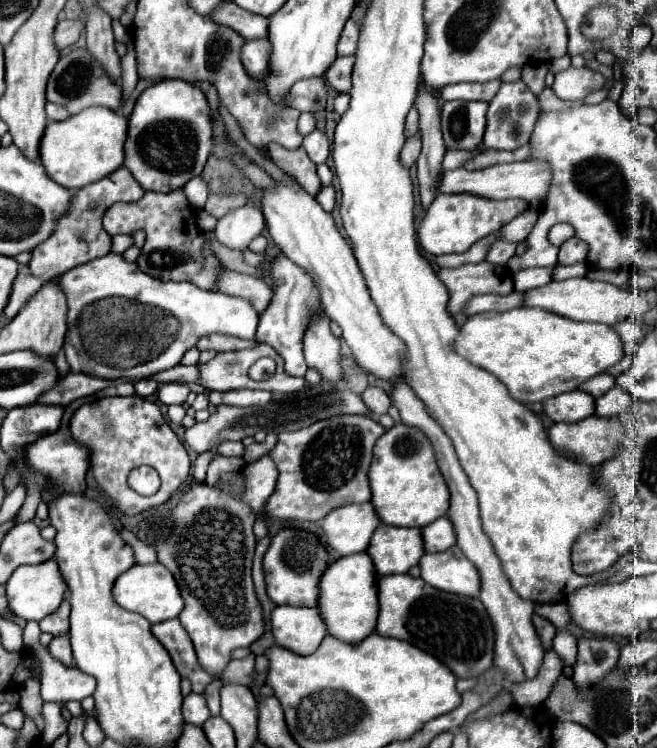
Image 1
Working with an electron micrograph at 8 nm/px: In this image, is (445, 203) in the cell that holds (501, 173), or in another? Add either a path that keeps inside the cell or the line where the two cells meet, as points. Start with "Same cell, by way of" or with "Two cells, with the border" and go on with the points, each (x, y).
Two cells, with the border (437, 193), (470, 193), (493, 198), (494, 200), (522, 198), (525, 202), (528, 202), (529, 207)

